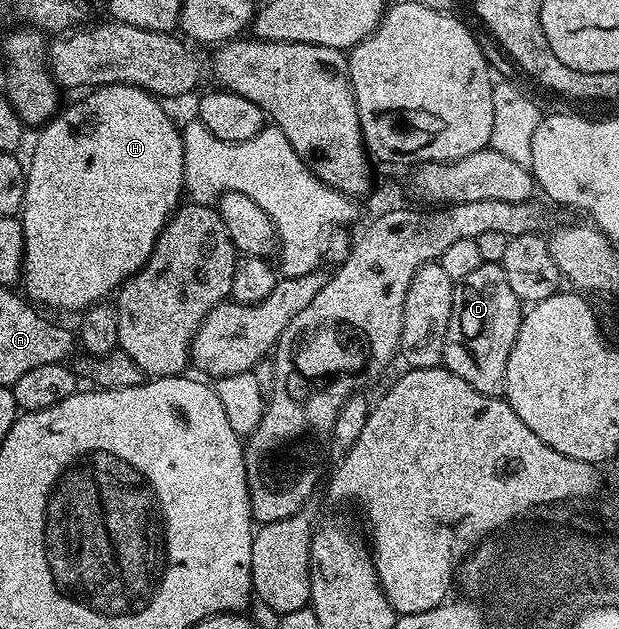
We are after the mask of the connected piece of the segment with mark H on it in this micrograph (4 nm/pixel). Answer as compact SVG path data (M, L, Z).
M98 86L87 91L85 98L77 100L73 106L65 105L50 122L39 127L36 151L32 163L26 166L24 183L24 204L22 225L24 228L24 264L22 267L23 293L29 302L41 307L53 306L56 310L77 310L83 312L97 302L107 299L125 281L141 270L156 247L156 238L169 218L181 205L184 188L184 136L181 127L164 111L165 103L157 95L137 86Z

